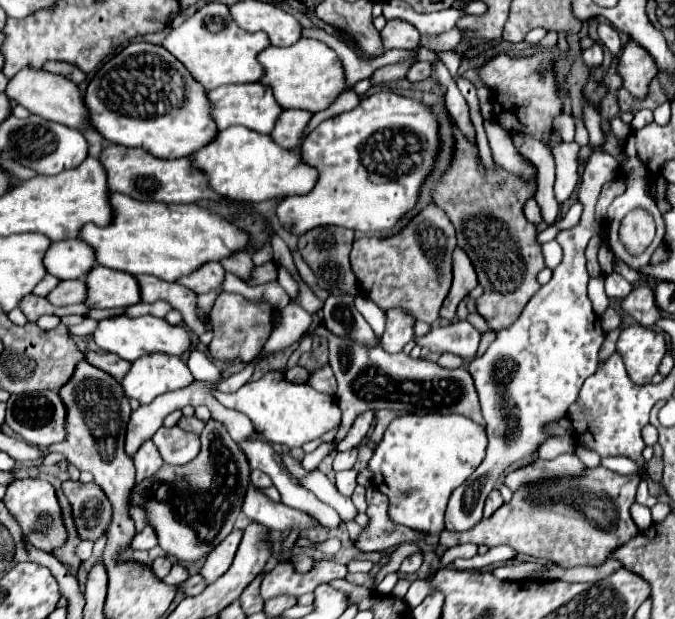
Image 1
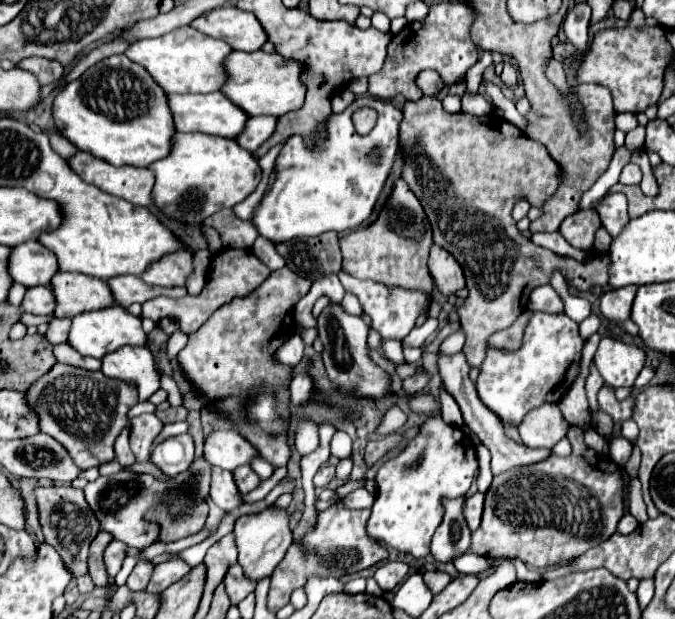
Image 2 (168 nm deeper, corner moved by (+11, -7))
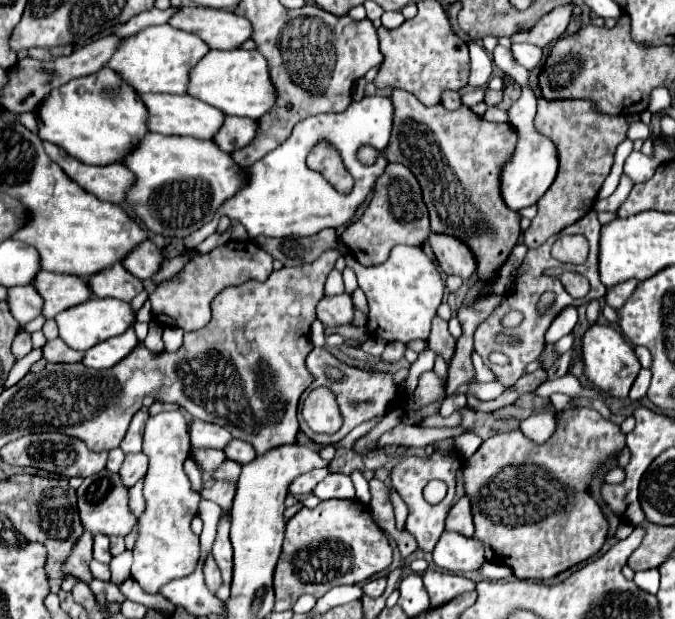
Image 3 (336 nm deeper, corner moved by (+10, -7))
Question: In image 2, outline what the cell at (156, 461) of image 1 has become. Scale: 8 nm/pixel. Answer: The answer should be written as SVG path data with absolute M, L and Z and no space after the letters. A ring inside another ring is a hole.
M142 414L130 420L130 448L138 462L146 462L154 438L162 430L162 422L154 414Z

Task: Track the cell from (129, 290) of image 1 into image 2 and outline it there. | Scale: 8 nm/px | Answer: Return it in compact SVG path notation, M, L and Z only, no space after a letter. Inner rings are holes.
M56 272L56 276L50 280L50 286L56 298L56 318L72 318L80 312L108 308L114 304L108 284L92 276Z

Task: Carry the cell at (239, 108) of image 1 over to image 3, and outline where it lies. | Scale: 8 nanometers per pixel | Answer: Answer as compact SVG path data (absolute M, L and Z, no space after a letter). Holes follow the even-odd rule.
M143 94L141 100L149 108L149 130L151 132L161 132L167 136L195 136L195 138L213 138L227 114L221 112L219 108L189 96L189 94Z

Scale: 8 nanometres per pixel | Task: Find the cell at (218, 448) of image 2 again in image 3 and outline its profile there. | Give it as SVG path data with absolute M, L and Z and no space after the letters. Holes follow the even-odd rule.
M201 420L191 422L191 444L195 448L217 448L225 450L225 446L233 440L231 432L217 426L217 424L205 424Z

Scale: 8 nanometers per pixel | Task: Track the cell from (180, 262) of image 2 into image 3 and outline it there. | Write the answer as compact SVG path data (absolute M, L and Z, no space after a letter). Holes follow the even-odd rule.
M147 240L145 244L141 244L141 248L135 248L135 252L131 252L125 258L123 266L139 280L147 280L161 270L163 260L165 260L163 252L151 240Z

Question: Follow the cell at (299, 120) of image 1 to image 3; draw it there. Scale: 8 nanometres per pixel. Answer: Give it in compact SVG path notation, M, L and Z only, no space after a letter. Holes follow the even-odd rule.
M227 116L225 118L225 128L221 128L221 132L217 132L217 136L213 140L221 150L235 152L235 150L245 148L247 144L251 144L253 138L257 136L257 130L259 130L257 120Z

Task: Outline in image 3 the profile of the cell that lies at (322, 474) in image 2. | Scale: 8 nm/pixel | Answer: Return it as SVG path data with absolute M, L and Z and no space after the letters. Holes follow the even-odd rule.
M327 468L323 470L313 470L313 472L307 472L303 474L301 478L293 480L293 484L289 486L289 494L295 494L295 496L307 496L313 492L313 488L329 474Z

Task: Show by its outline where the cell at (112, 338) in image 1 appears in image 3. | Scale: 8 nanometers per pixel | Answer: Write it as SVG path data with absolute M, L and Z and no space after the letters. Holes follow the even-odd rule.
M91 298L89 302L85 304L79 304L79 306L73 306L61 314L55 316L55 322L59 326L59 338L73 350L79 350L79 352L85 352L89 348L93 348L95 344L99 342L105 342L113 336L119 336L123 334L127 328L131 328L135 324L135 316L133 316L133 310L127 302L121 302L121 300L97 300L97 298Z

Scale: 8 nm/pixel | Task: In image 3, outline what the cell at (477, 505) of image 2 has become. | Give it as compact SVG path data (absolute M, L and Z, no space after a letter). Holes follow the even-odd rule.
M463 496L449 512L447 522L445 522L447 530L455 530L461 532L465 536L473 536L475 526L473 526L473 514L471 514L471 502L467 496Z

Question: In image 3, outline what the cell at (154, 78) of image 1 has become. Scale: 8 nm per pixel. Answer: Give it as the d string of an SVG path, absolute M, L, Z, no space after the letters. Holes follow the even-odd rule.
M101 68L91 76L75 78L53 90L39 106L39 138L65 148L85 164L121 164L133 148L149 134L149 110L139 100L137 90L111 68Z

